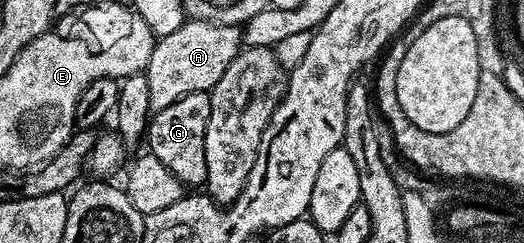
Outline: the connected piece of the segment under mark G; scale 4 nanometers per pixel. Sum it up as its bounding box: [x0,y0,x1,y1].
[144,92,210,189]

